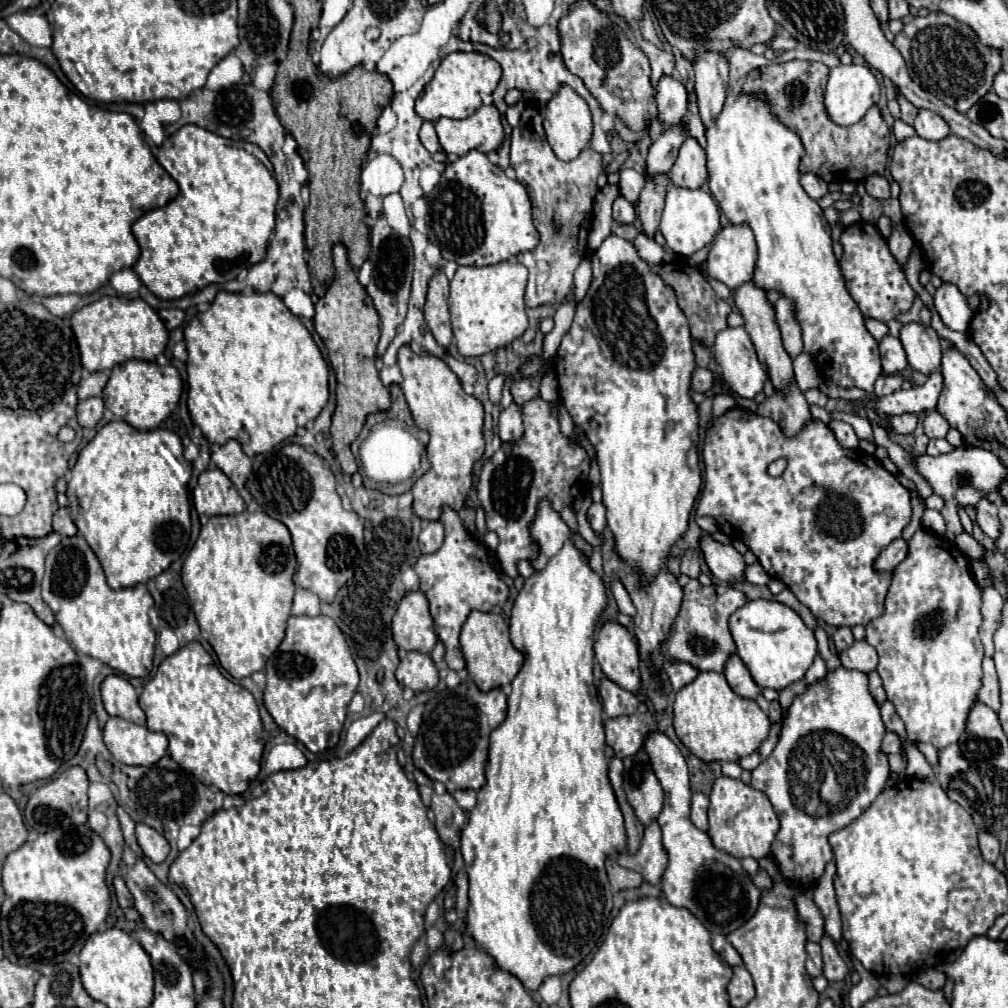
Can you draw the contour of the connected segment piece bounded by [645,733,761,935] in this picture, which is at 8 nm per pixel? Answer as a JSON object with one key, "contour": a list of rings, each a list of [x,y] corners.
{"contour":[[[651,733],[645,741],[645,751],[651,757],[653,771],[663,785],[665,801],[659,813],[659,825],[663,829],[663,845],[669,853],[669,867],[663,873],[663,895],[675,907],[689,909],[709,933],[729,935],[753,917],[759,905],[761,891],[753,885],[749,873],[741,867],[741,861],[725,851],[713,847],[711,837],[699,831],[689,819],[691,791],[687,763],[677,745],[663,733]]]}

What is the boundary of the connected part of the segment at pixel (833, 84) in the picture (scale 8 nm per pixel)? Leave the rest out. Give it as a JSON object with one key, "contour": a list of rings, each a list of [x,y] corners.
{"contour":[[[837,65],[825,89],[825,107],[837,125],[857,123],[879,101],[879,83],[867,65]]]}

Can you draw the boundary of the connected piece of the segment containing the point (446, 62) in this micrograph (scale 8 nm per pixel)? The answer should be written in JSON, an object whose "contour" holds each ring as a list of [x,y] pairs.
{"contour":[[[477,51],[449,53],[447,57],[441,59],[441,65],[437,67],[433,79],[425,85],[423,93],[417,97],[415,111],[425,121],[437,121],[441,117],[465,119],[481,107],[483,95],[491,95],[495,91],[499,79],[501,79],[501,67],[489,55]]]}

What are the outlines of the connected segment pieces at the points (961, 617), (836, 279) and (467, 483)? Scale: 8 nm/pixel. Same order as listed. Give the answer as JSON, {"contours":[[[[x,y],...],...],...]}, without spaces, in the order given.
{"contours":[[[[919,527],[909,541],[909,555],[893,571],[893,581],[885,597],[885,613],[867,625],[865,637],[867,643],[877,649],[877,673],[883,679],[887,699],[893,701],[907,727],[907,739],[911,743],[931,743],[937,751],[941,751],[945,745],[959,741],[961,733],[965,733],[965,721],[969,717],[969,709],[977,701],[983,677],[983,647],[977,635],[981,625],[979,607],[981,593],[973,579],[969,557],[945,537],[925,537],[923,527]]],[[[737,93],[735,103],[725,105],[715,123],[705,129],[705,137],[711,195],[717,199],[721,211],[731,223],[749,223],[753,229],[757,243],[757,263],[753,275],[755,285],[767,291],[777,289],[781,295],[795,301],[797,321],[801,323],[805,341],[803,351],[815,359],[819,373],[827,381],[841,387],[859,387],[871,393],[873,381],[883,373],[879,343],[865,329],[863,315],[845,289],[839,263],[831,249],[831,227],[825,221],[817,201],[811,199],[799,183],[799,163],[805,155],[801,139],[787,125],[781,125],[777,117],[773,117],[773,111],[761,93]]],[[[403,345],[397,355],[401,367],[403,383],[401,389],[409,403],[415,423],[429,433],[427,455],[431,469],[421,475],[413,485],[413,511],[427,521],[439,521],[441,509],[449,507],[459,511],[471,489],[473,463],[483,457],[483,403],[467,395],[461,387],[459,377],[449,369],[449,365],[433,355],[417,355],[409,345]]]]}

